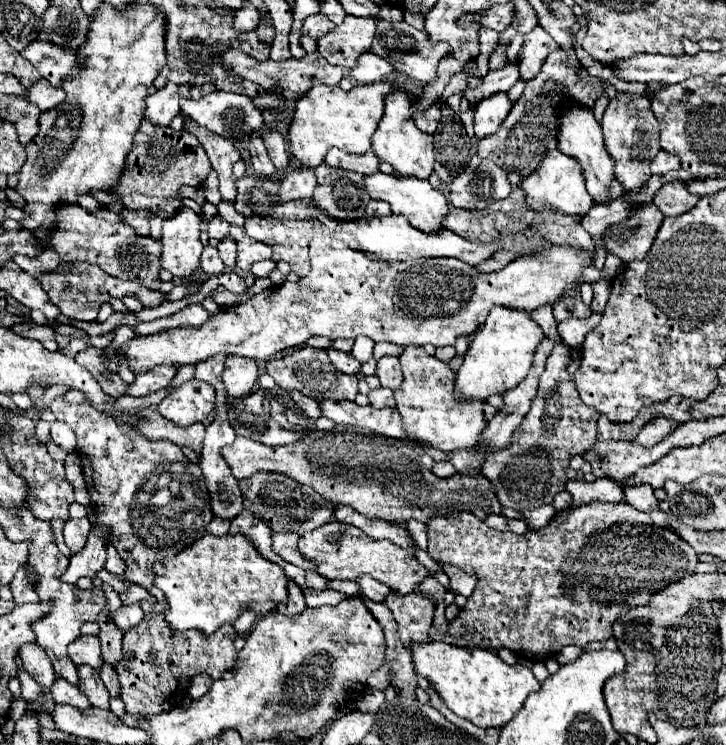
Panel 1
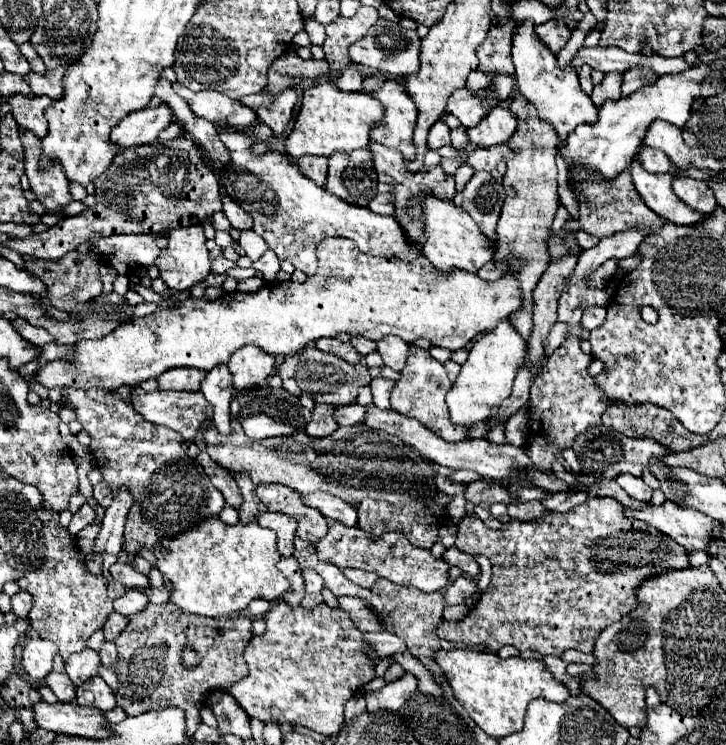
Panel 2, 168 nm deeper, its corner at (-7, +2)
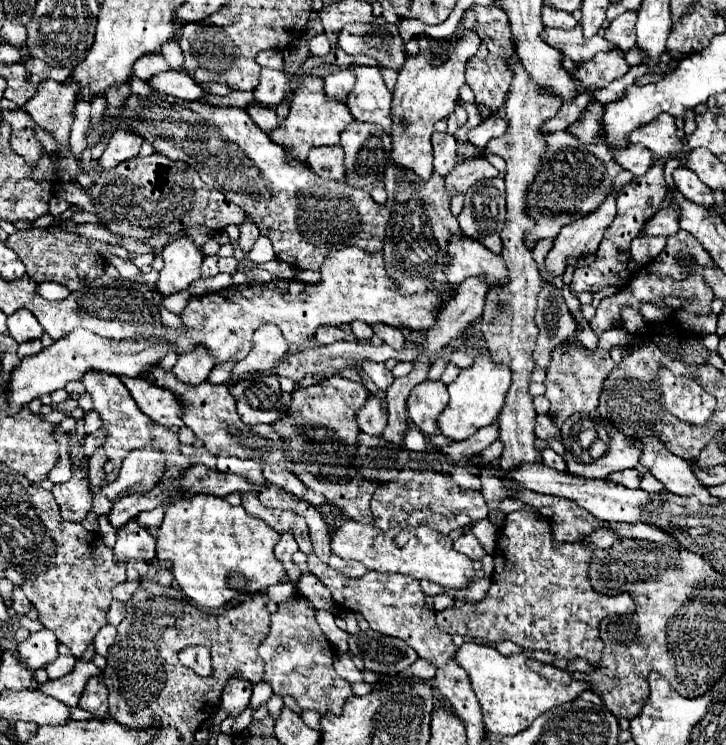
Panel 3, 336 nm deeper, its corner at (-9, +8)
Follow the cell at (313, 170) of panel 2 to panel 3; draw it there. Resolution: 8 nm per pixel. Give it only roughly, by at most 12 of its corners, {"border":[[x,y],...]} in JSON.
{"border":[[340,144],[312,148],[308,166],[320,178],[344,180]]}

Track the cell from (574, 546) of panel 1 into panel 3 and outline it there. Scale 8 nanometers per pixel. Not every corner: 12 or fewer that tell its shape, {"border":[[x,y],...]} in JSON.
{"border":[[512,512],[484,600],[436,612],[442,632],[510,640],[600,666],[598,626],[632,614],[590,588],[596,530],[552,548],[552,522]]}

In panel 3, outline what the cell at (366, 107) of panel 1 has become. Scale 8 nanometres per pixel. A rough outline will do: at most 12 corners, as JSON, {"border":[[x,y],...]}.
{"border":[[304,76],[270,134],[292,158],[338,144],[354,122],[324,80]]}

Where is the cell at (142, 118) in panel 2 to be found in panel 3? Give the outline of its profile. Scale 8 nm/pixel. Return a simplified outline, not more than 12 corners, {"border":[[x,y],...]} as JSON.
{"border":[[116,130],[104,154],[102,170],[138,156],[144,140],[132,132]]}

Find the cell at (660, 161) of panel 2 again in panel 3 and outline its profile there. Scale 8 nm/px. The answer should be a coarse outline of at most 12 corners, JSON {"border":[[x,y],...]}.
{"border":[[628,144],[614,152],[622,168],[634,176],[648,172],[654,160],[642,144]]}

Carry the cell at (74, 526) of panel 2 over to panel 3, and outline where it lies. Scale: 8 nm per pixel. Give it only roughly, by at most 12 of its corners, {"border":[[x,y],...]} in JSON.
{"border":[[82,444],[70,448],[72,478],[52,494],[68,522],[82,522],[92,506]]}

